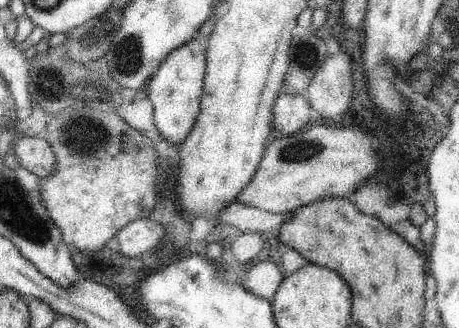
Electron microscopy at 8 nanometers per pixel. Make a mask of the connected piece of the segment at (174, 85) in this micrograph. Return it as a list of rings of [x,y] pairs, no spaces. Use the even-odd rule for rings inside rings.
[[[200,38],[172,51],[146,84],[145,91],[153,106],[154,124],[168,144],[181,144],[190,136],[200,114],[207,50]]]

